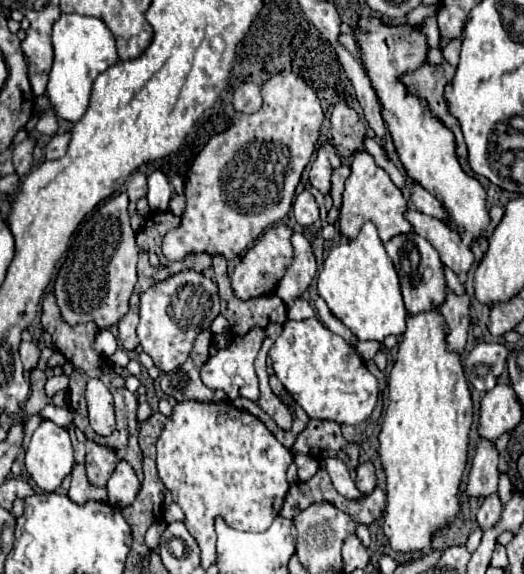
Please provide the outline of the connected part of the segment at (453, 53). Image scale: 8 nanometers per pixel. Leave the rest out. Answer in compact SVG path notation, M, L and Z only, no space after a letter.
M452 39L444 49L442 49L442 55L444 55L444 59L448 61L448 63L452 63L452 65L456 65L458 63L458 57L460 57L460 45L462 45L462 39Z

